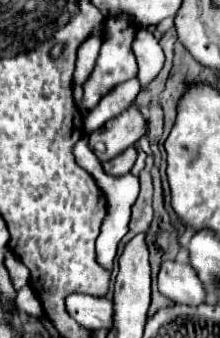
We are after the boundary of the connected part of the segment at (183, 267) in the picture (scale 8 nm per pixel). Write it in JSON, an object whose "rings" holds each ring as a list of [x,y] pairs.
{"rings":[[[164,260],[158,272],[158,290],[178,304],[196,306],[204,302],[204,288],[190,264]]]}

